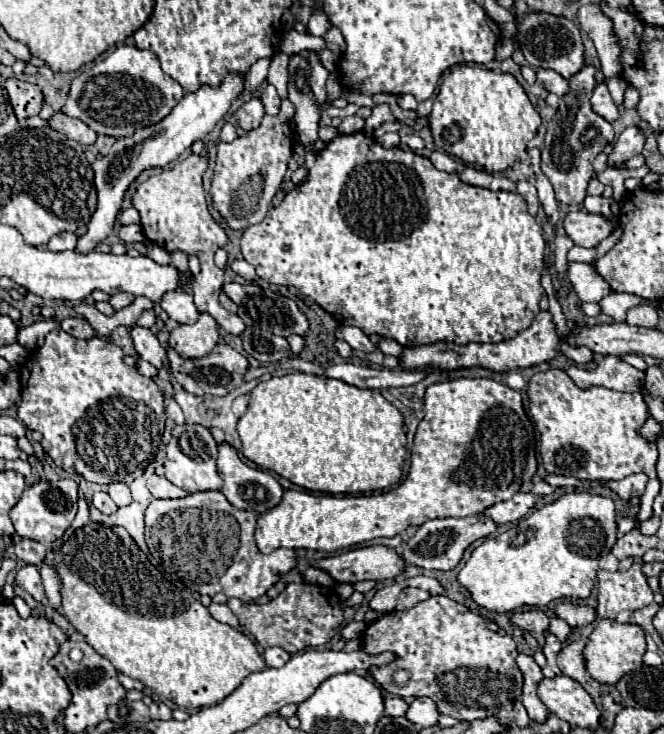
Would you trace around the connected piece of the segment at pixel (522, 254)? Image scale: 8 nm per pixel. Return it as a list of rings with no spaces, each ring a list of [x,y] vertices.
[[[339,134],[331,140],[325,150],[317,156],[315,166],[309,170],[309,178],[295,186],[277,208],[271,208],[267,216],[249,226],[241,238],[243,258],[257,270],[257,276],[283,286],[295,286],[301,294],[315,300],[323,310],[327,310],[341,326],[357,326],[367,336],[379,334],[383,338],[397,340],[401,346],[421,346],[433,342],[503,342],[515,338],[521,330],[529,328],[535,314],[539,312],[539,300],[543,296],[541,272],[545,268],[543,252],[545,240],[543,230],[537,220],[527,212],[525,200],[517,192],[491,192],[485,188],[469,186],[459,180],[457,174],[447,174],[437,170],[429,158],[423,158],[415,152],[405,152],[401,148],[385,150],[373,136],[357,134]]]

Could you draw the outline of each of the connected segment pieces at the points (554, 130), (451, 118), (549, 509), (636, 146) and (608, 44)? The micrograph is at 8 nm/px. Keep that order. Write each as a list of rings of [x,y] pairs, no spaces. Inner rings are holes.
[[[585,66],[581,72],[577,72],[571,78],[571,94],[563,96],[561,100],[565,102],[567,110],[557,110],[557,116],[549,122],[547,136],[545,136],[545,148],[543,148],[543,162],[541,170],[549,178],[549,182],[555,188],[555,198],[563,204],[577,206],[586,197],[586,191],[593,172],[592,162],[603,148],[613,142],[615,132],[611,124],[595,114],[591,110],[589,98],[593,88],[597,86],[595,82],[595,68]]]
[[[467,64],[449,70],[429,116],[435,150],[443,150],[465,164],[479,164],[489,174],[511,168],[525,152],[525,146],[535,136],[539,124],[541,116],[515,76]]]
[[[571,492],[531,512],[497,538],[485,538],[457,574],[473,602],[489,612],[513,612],[521,606],[547,606],[561,598],[587,598],[595,584],[601,554],[617,542],[613,500]]]
[[[635,126],[625,128],[619,134],[617,142],[613,144],[613,152],[607,156],[607,166],[609,168],[619,168],[621,164],[625,164],[635,154],[641,154],[643,144],[645,144],[645,136],[641,134],[639,128],[635,128]]]
[[[595,4],[581,6],[577,10],[577,18],[581,28],[589,34],[589,38],[595,42],[599,60],[601,60],[601,70],[605,78],[613,78],[621,74],[621,64],[619,64],[619,42],[613,34],[613,24],[611,20],[599,10]]]

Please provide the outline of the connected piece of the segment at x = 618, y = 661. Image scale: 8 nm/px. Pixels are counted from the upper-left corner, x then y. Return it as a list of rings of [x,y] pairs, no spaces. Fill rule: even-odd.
[[[601,620],[595,630],[591,632],[585,648],[583,648],[583,660],[587,672],[599,682],[599,684],[617,684],[627,672],[633,672],[637,666],[641,666],[645,654],[645,632],[637,624],[619,624],[615,620]]]

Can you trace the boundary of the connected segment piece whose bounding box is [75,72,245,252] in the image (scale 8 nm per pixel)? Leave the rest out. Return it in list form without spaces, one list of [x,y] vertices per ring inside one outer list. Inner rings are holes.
[[[231,72],[231,76],[225,76],[219,86],[207,86],[203,84],[197,92],[187,92],[179,104],[159,122],[147,128],[141,128],[133,136],[119,138],[107,156],[95,160],[93,172],[95,172],[95,188],[97,188],[97,208],[91,214],[91,220],[87,224],[87,232],[77,238],[75,252],[93,252],[99,242],[103,242],[107,236],[111,236],[117,214],[123,204],[123,196],[131,182],[147,168],[165,168],[173,160],[177,160],[193,142],[203,140],[215,124],[229,112],[231,104],[239,98],[239,94],[245,88],[245,76],[239,72]]]

